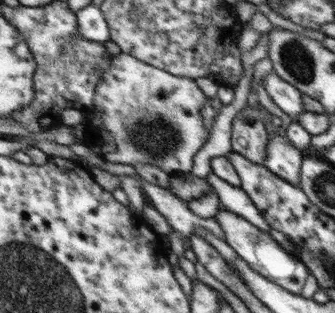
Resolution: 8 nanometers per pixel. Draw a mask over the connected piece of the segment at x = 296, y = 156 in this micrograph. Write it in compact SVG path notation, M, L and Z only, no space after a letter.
M277 131L270 135L266 145L266 160L263 165L292 186L300 187L305 152L294 144L290 145Z

